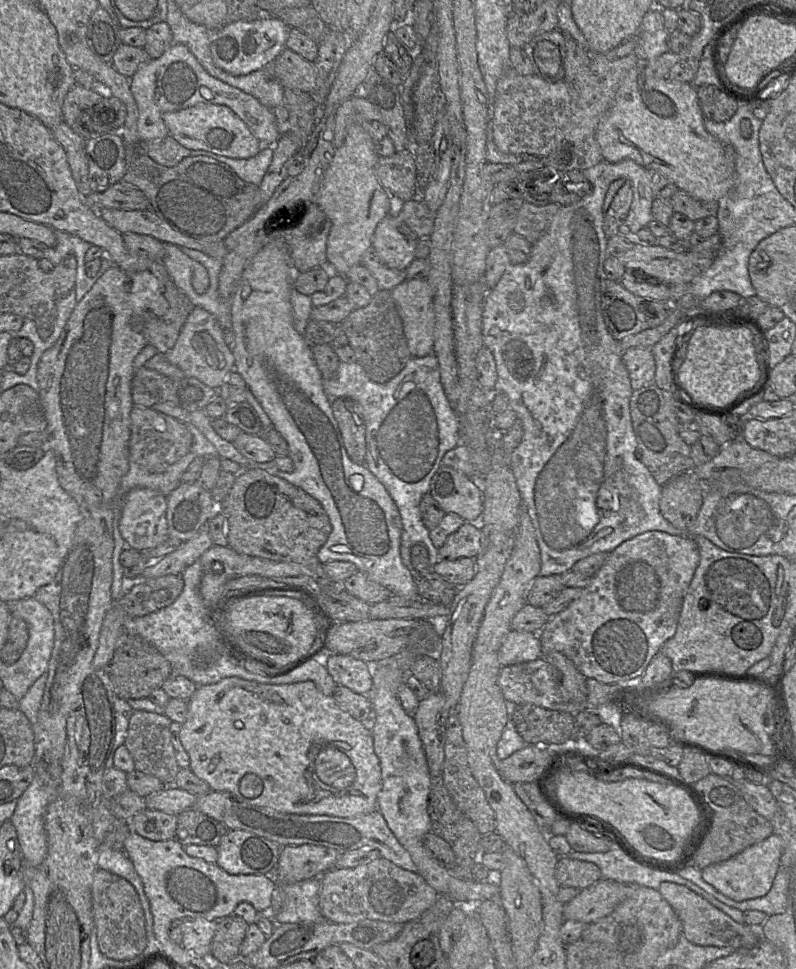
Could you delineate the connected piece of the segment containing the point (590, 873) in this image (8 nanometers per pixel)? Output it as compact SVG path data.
M559 857L555 877L561 887L582 890L599 881L602 875L599 867L592 862Z

